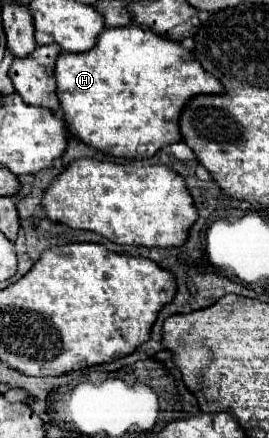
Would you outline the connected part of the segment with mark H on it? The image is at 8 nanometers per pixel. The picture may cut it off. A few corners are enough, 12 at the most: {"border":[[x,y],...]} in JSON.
{"border":[[148,29],[60,53],[68,131],[114,157],[180,141],[178,115],[222,93]]}

